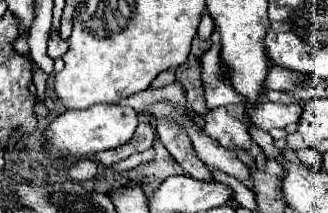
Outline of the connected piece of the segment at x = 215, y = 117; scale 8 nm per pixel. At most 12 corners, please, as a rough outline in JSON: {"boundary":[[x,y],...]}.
{"boundary":[[226,108],[206,116],[204,132],[228,150],[248,150],[248,128]]}

